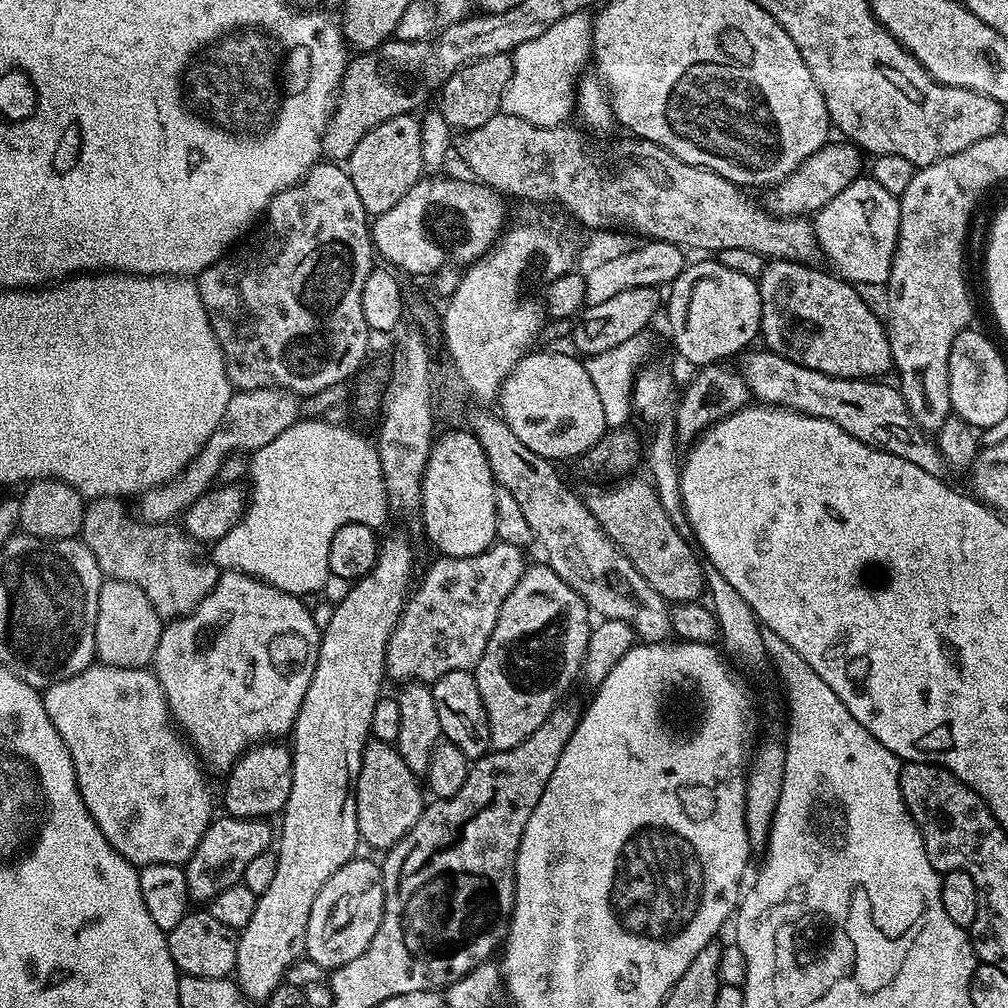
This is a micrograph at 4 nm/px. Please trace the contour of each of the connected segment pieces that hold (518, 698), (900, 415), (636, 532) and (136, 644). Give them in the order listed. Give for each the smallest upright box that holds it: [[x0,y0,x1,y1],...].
[[474,563,593,752],[738,351,946,477],[582,476,706,604],[94,579,165,668]]

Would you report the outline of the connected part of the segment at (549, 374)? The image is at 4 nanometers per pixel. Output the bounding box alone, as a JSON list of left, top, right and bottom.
[498,351,609,462]

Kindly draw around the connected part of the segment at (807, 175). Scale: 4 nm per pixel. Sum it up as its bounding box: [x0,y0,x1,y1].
[766,142,862,217]

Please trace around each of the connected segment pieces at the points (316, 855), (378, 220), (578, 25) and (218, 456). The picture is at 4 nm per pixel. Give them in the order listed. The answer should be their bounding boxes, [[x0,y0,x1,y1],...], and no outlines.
[[234,536,413,1002],[370,176,509,277],[500,11,592,128],[139,388,302,524]]

